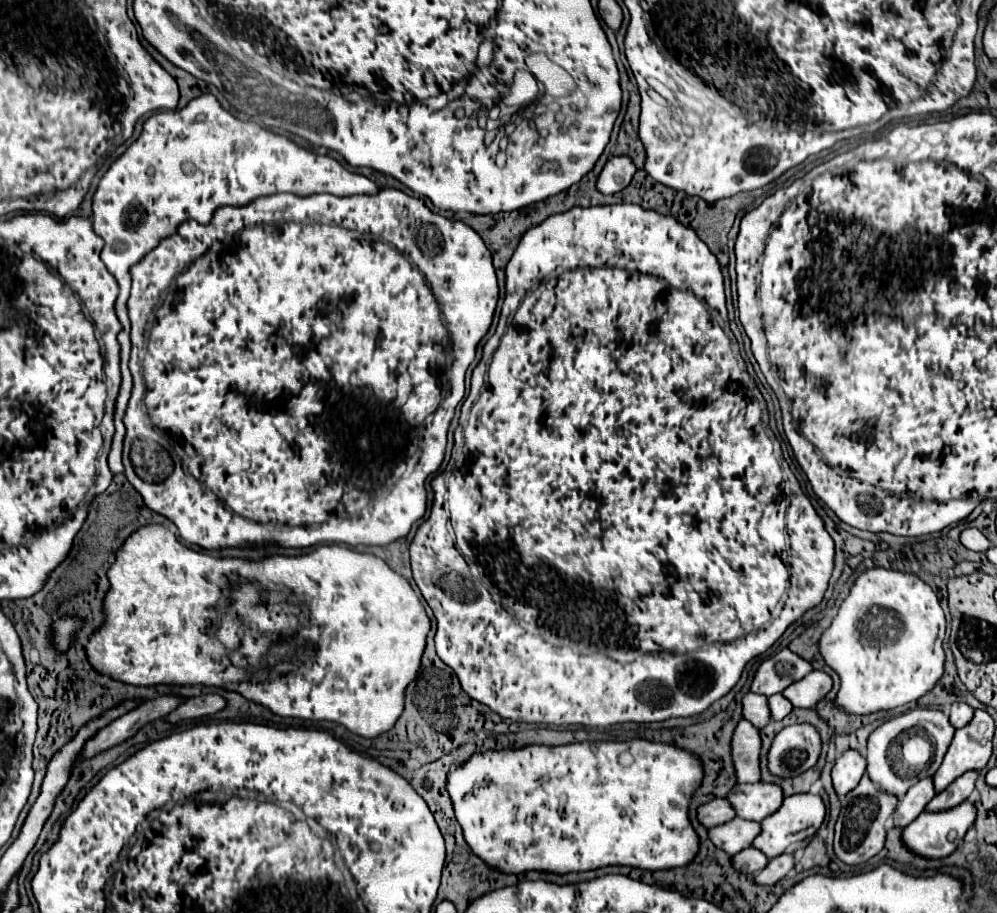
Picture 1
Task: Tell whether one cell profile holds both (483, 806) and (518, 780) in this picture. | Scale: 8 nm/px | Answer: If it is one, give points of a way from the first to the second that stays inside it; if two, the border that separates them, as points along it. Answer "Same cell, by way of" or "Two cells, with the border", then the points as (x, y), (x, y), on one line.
Same cell, by way of (496, 791)

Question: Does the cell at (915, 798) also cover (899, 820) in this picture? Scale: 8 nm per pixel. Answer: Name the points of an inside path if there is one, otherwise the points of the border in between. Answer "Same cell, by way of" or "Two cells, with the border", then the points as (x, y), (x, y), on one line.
Same cell, by way of (912, 812)

